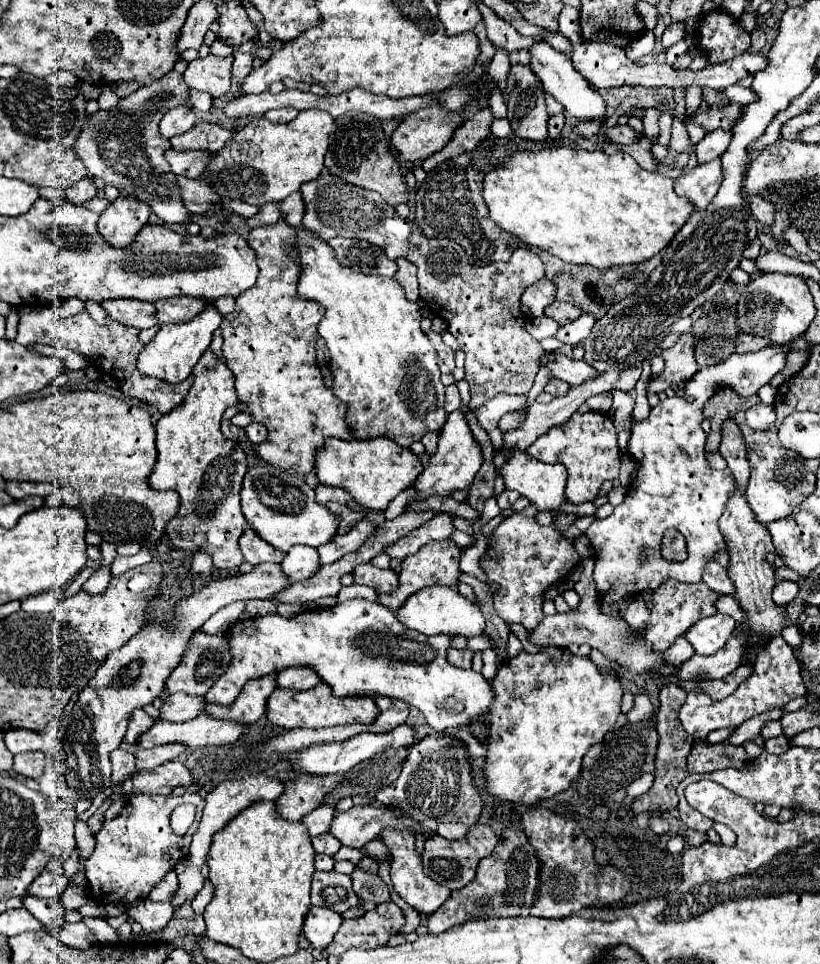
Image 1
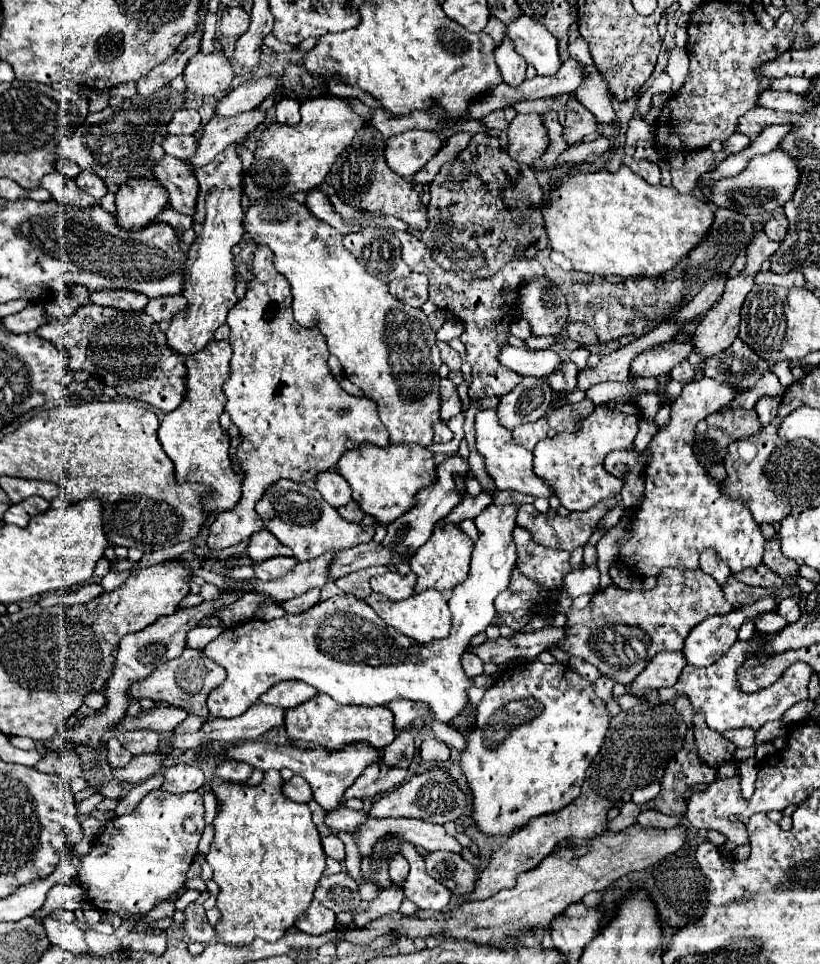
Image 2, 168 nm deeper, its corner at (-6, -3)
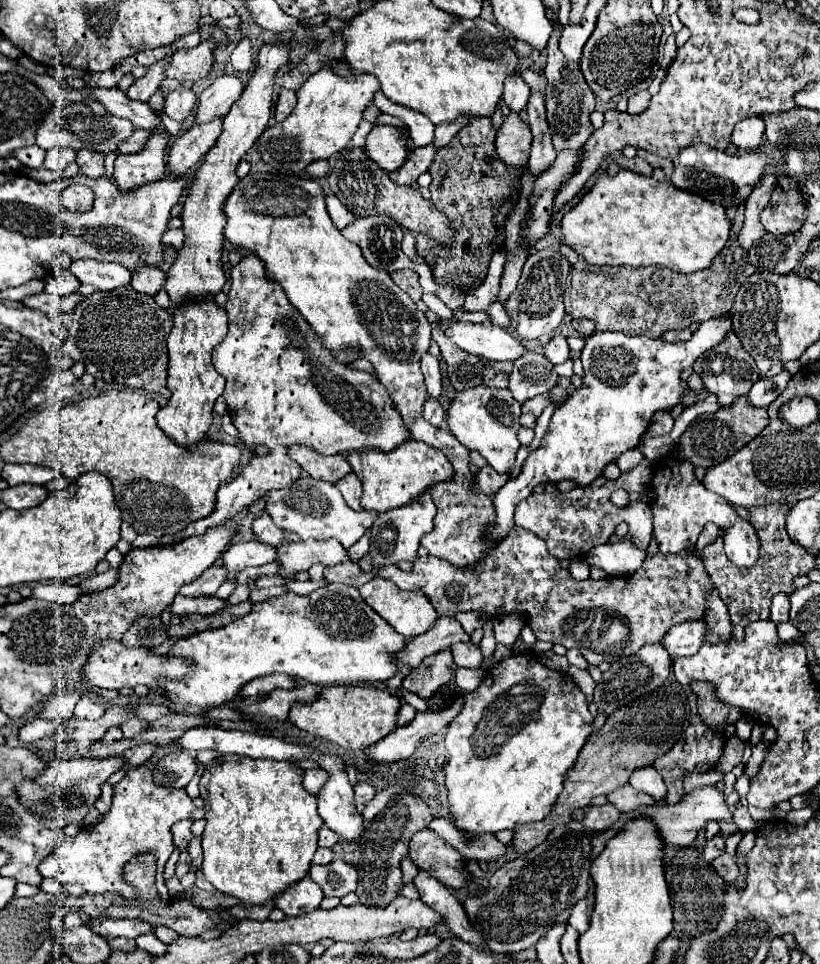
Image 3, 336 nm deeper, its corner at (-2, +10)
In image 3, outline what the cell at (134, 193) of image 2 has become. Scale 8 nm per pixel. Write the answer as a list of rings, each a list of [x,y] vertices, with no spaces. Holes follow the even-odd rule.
[[[154,128],[140,152],[128,156],[118,154],[114,162],[114,178],[118,186],[126,190],[164,178],[164,152],[168,148],[168,140],[170,136],[164,130]]]

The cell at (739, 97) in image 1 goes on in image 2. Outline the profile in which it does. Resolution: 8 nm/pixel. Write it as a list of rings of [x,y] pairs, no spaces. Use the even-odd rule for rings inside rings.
[[[766,89],[758,95],[756,103],[760,107],[768,107],[768,109],[776,109],[776,111],[788,111],[788,113],[804,111],[804,99],[800,99],[800,95],[788,93],[788,91],[770,91],[770,89]]]

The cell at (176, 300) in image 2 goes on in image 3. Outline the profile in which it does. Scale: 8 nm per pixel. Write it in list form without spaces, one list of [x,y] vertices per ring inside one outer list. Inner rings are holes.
[[[146,266],[146,268],[136,270],[136,274],[132,272],[132,282],[130,282],[130,286],[132,286],[136,292],[156,294],[164,284],[166,284],[166,274],[164,274],[160,268]]]

